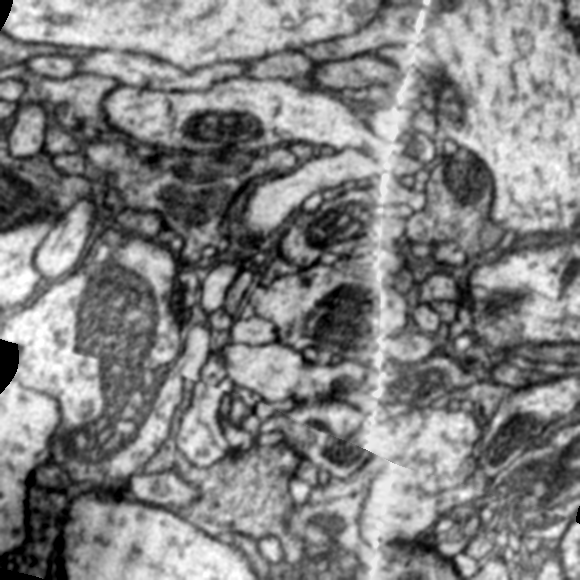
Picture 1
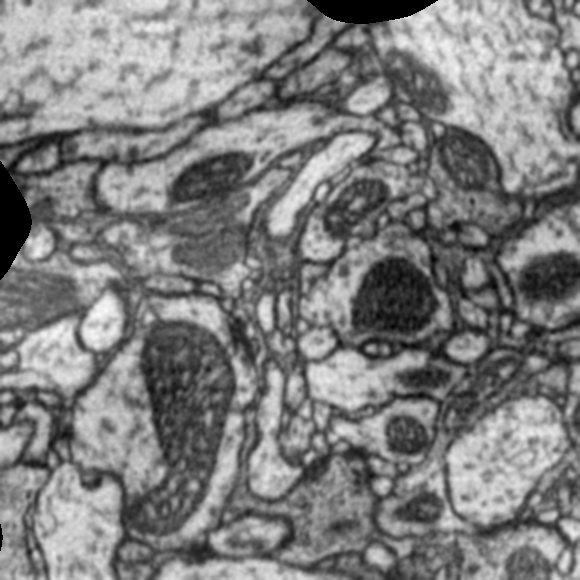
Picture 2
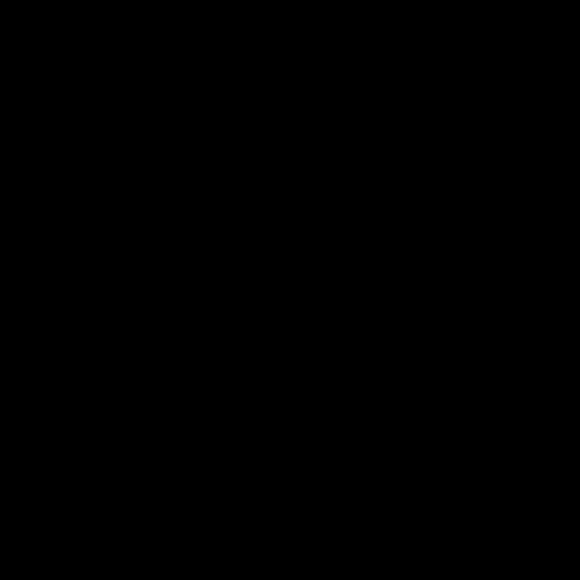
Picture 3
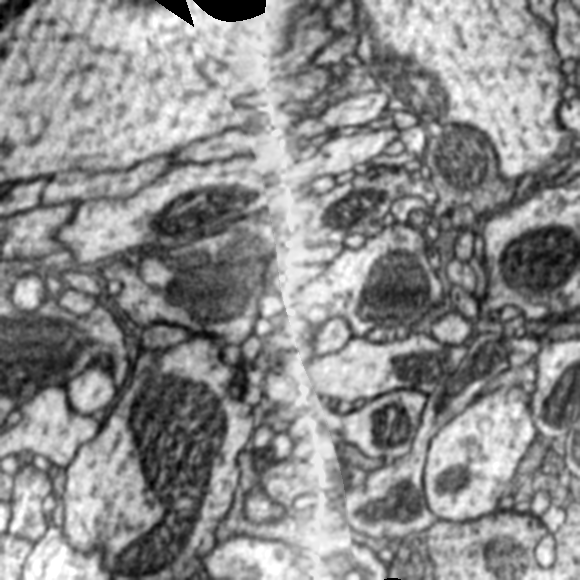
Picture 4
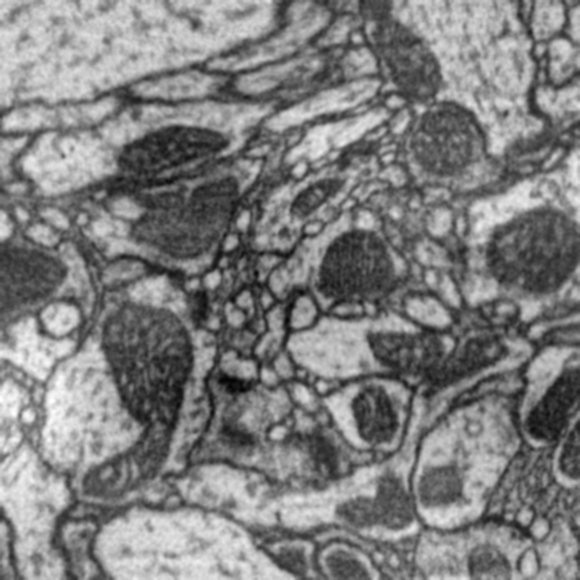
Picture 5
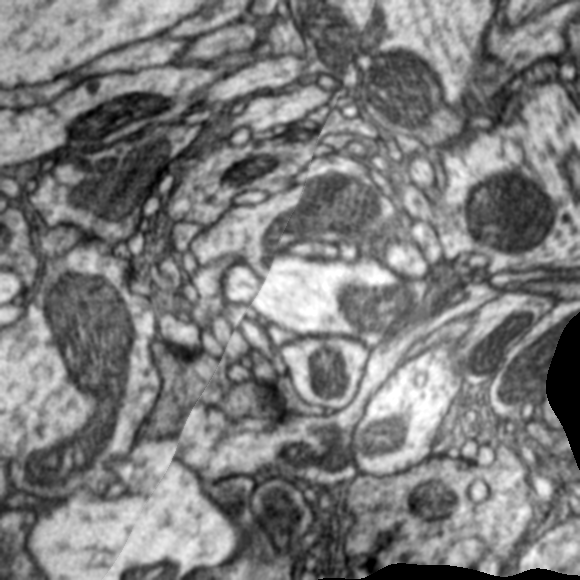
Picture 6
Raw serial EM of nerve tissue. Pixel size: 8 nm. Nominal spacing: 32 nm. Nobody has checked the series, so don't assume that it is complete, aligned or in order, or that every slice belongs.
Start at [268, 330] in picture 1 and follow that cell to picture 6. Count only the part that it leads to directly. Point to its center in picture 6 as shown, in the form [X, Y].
[245, 285]

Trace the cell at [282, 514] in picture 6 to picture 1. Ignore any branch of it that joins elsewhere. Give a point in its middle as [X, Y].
[271, 549]

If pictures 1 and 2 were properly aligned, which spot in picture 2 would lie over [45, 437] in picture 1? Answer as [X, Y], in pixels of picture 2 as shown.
[120, 516]

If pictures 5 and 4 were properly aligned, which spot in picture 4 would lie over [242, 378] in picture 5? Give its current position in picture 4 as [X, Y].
[273, 451]

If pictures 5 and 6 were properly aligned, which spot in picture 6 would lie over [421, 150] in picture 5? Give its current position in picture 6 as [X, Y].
[381, 104]

